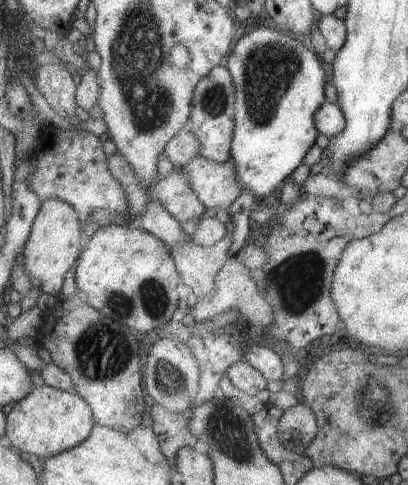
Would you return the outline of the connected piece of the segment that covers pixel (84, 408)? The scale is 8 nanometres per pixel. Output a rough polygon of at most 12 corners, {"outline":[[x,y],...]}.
{"outline":[[44,384],[13,404],[14,449],[45,460],[96,425],[83,396]]}

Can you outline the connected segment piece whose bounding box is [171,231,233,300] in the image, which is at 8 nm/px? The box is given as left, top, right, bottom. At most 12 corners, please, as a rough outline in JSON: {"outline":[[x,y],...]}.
{"outline":[[233,234],[210,247],[171,248],[184,284],[198,300],[216,291]]}

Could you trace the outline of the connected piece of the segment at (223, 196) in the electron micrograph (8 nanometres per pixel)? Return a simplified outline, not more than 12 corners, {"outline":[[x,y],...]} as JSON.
{"outline":[[201,155],[183,167],[209,213],[226,210],[244,186],[236,162]]}

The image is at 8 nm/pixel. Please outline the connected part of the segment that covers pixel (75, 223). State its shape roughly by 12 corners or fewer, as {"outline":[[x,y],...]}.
{"outline":[[48,198],[28,238],[23,268],[61,297],[82,254],[80,214]]}

